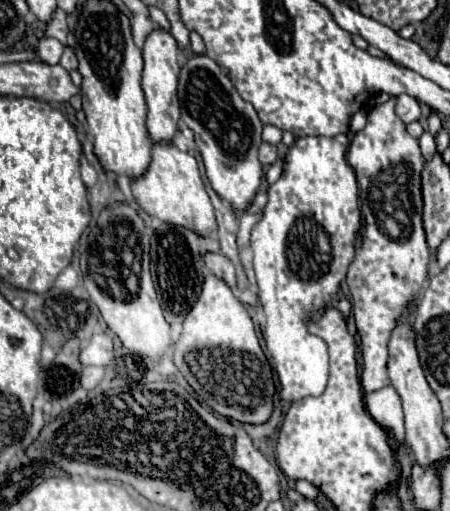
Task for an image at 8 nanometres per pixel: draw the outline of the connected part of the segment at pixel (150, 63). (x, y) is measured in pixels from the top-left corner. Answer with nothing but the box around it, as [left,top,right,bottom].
[142,28,180,144]

